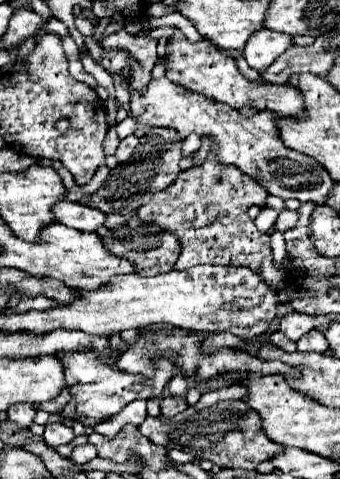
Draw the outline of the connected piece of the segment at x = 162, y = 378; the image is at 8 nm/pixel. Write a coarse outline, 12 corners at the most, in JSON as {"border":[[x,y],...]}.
{"border":[[91,352],[59,354],[67,388],[37,410],[105,420],[129,402],[159,396],[174,366],[155,378],[105,366]]}

